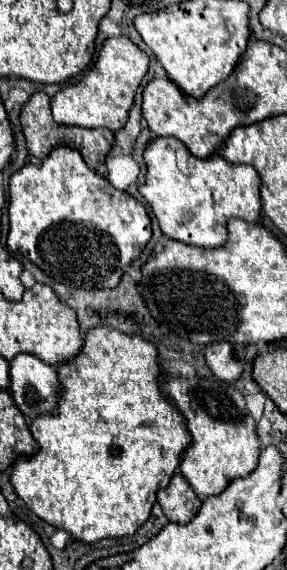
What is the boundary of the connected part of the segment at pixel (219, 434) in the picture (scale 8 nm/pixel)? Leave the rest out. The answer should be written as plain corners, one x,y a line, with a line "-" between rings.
162,375
160,387
186,417
192,445
182,455
180,471
200,499
220,495
230,485
230,479
246,477
258,467
260,439
256,433
256,421
248,413
244,395
238,389
218,379
184,379
172,375

